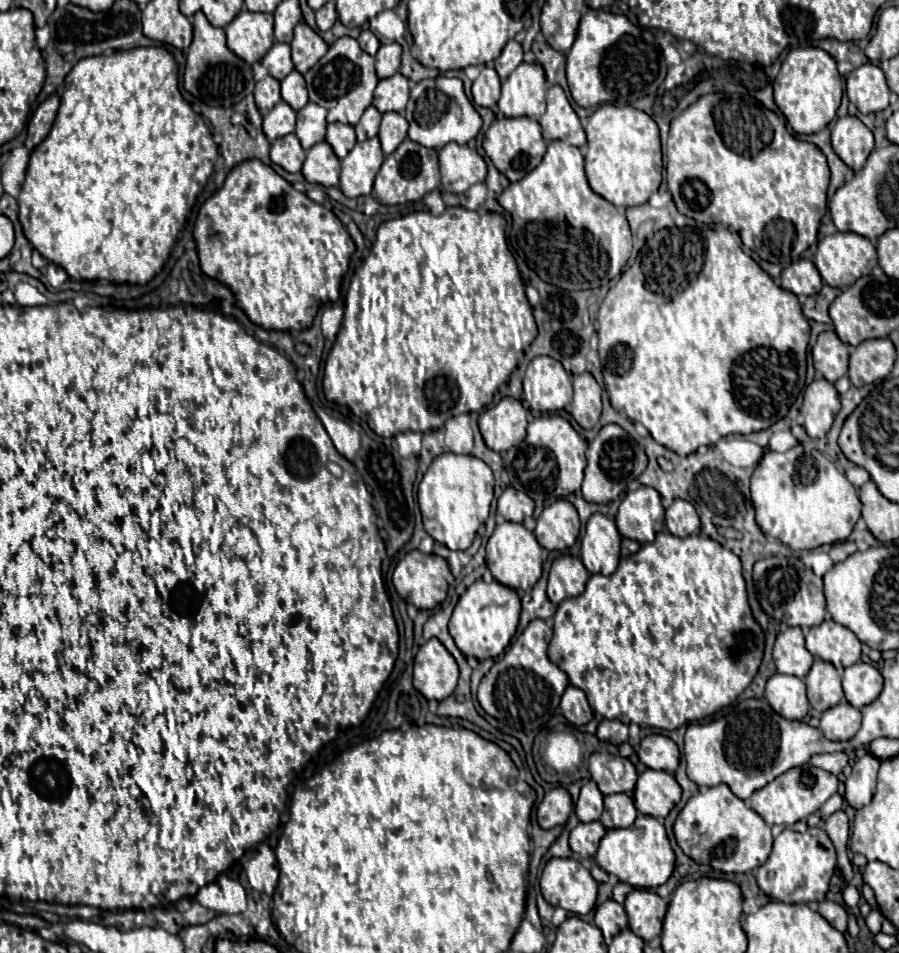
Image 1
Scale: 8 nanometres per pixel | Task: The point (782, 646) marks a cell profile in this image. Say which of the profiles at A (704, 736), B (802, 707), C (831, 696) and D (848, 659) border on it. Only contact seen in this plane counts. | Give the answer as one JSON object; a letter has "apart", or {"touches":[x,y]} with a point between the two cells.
{"A":"apart","B":{"touches":[790,675]},"C":{"touches":[809,669]},"D":{"touches":[806,646]}}

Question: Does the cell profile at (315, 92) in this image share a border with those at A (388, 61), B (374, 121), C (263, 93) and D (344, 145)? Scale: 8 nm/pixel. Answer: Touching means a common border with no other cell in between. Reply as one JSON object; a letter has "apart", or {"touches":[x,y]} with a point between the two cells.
{"A":{"touches":[375,69]},"B":{"touches":[362,114]},"C":"apart","D":{"touches":[342,123]}}

